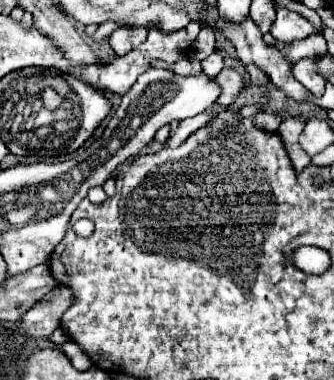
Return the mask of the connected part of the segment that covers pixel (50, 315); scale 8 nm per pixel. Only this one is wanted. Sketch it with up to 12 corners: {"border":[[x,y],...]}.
{"border":[[55,286],[17,326],[31,338],[49,338],[73,294]]}

